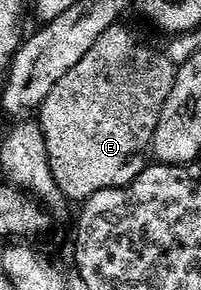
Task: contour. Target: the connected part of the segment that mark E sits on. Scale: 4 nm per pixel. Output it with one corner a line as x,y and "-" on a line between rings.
118,23
109,27
97,39
97,43
94,43
89,53
52,87
52,91
49,92
48,97
45,98
37,113
37,122
44,133
45,151
47,152
46,161
50,169
51,178
68,202
79,201
78,203
85,203
90,197
97,195
101,191
123,189
126,185
133,184
145,168
145,160
143,161
142,153
151,149
151,140
155,137
157,123
161,115
161,107
165,107
165,99
169,99
169,91
173,91
173,83
177,72
176,62
173,63
169,58
162,57
159,53
154,53
145,42
139,41
137,34
130,33
123,25
123,23

